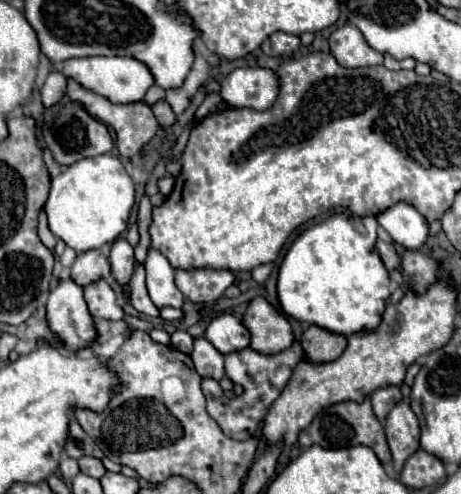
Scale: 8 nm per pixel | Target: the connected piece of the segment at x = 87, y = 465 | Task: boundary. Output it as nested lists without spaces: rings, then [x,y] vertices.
[[[86,456],[86,458],[80,458],[80,470],[92,478],[102,478],[102,474],[106,472],[106,468],[102,466],[102,462],[94,456]]]

